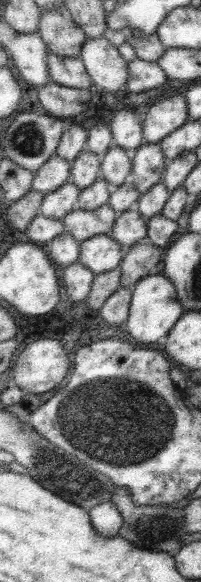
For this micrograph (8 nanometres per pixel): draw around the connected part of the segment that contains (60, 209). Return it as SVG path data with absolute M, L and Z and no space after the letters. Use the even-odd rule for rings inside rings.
M68 181L60 189L45 195L40 207L40 214L48 219L62 220L70 211L79 209L80 189Z

